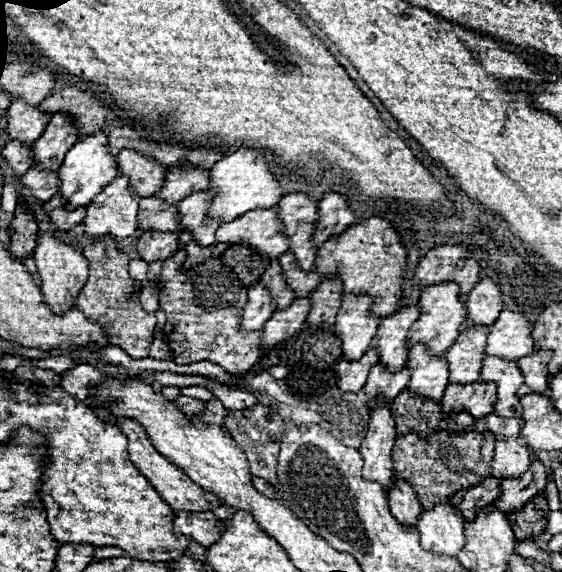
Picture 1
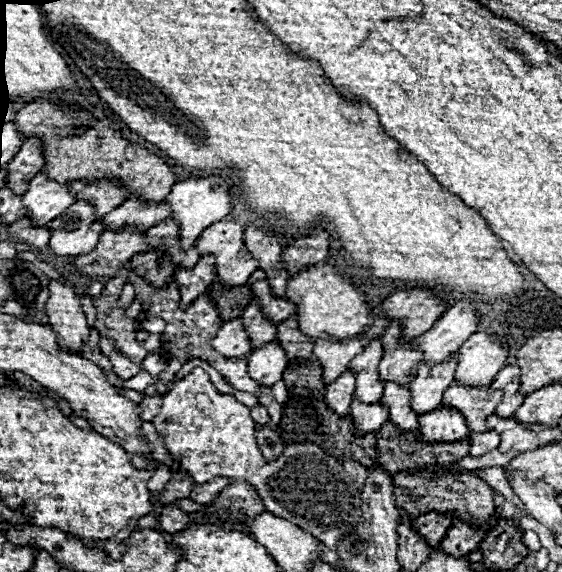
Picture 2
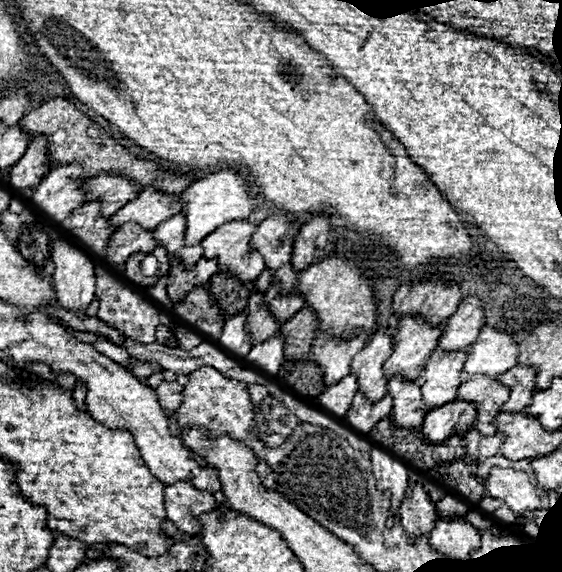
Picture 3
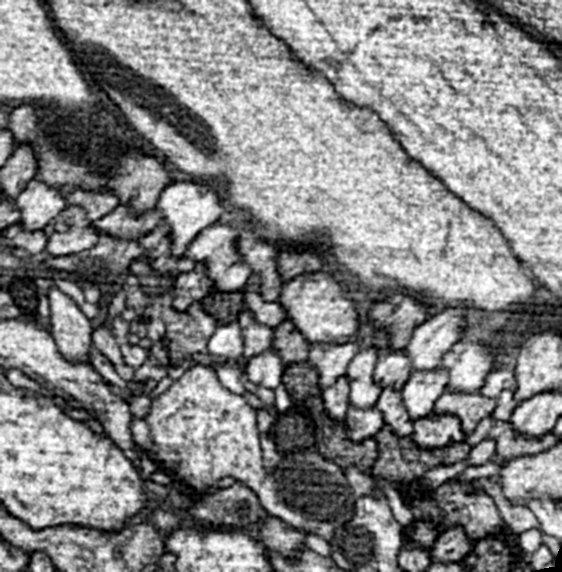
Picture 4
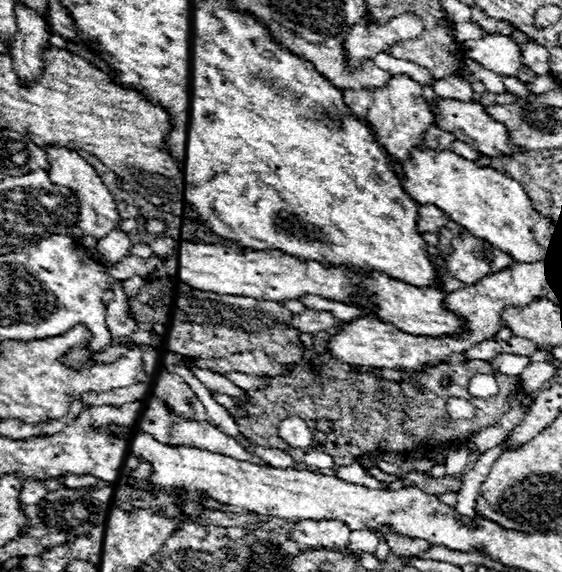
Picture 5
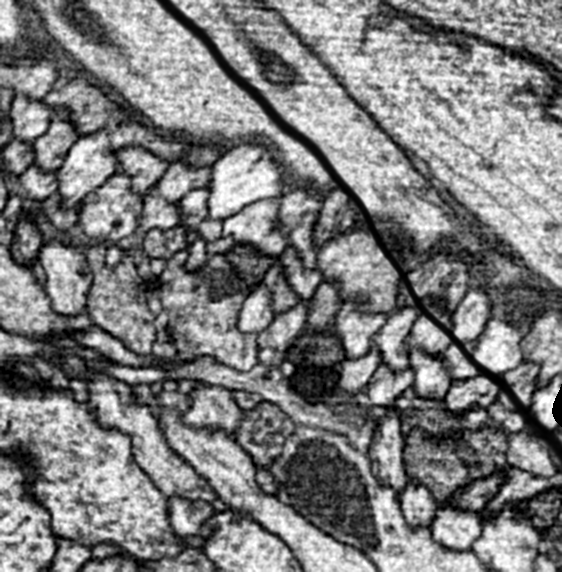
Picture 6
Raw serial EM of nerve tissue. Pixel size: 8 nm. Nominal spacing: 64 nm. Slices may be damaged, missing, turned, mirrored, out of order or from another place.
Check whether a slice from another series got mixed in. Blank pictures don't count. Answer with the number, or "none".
5

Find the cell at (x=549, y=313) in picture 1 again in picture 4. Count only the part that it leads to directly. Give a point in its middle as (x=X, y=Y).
(x=546, y=362)

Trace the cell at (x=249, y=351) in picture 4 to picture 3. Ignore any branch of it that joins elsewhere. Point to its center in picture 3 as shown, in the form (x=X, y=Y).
(x=261, y=322)

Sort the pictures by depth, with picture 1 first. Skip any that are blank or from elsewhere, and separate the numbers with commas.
1, 6, 3, 2, 4

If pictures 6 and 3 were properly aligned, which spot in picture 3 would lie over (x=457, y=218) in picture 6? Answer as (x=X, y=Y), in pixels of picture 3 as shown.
(x=457, y=221)

